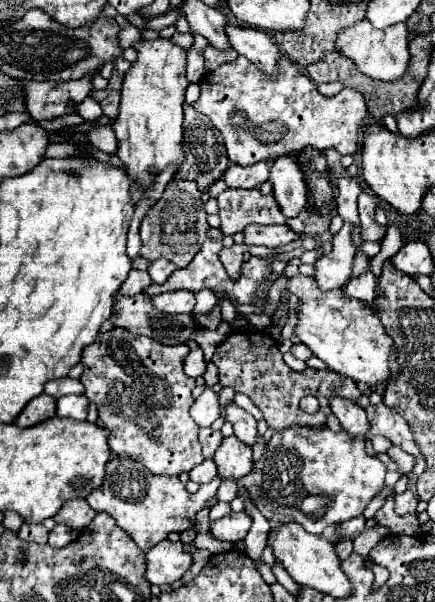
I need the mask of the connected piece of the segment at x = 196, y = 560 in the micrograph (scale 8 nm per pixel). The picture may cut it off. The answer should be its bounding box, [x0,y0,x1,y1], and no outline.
[182,549,210,584]

